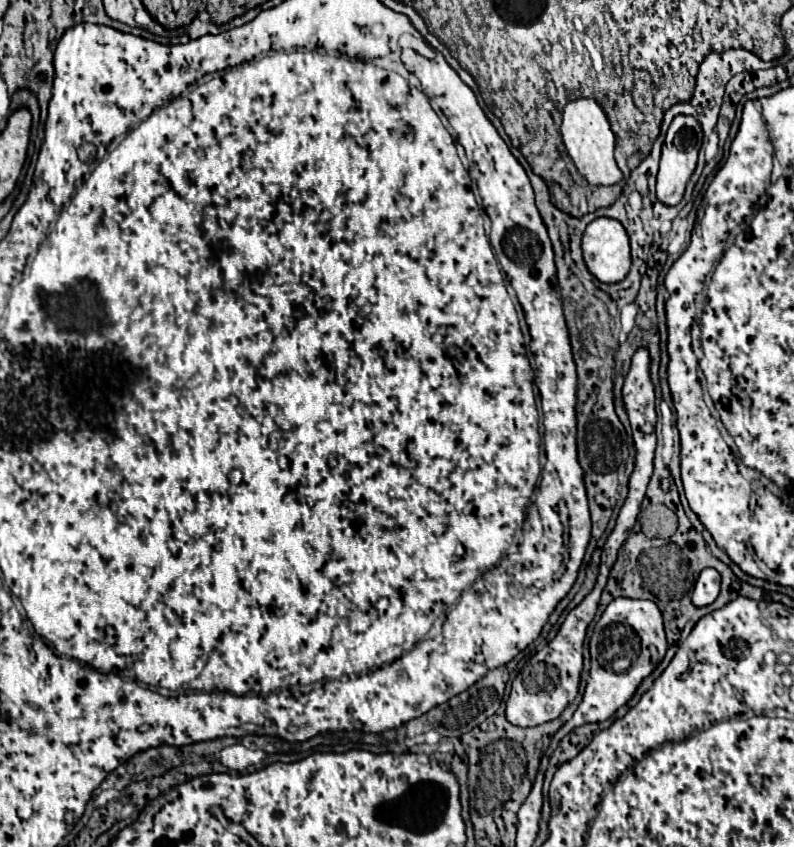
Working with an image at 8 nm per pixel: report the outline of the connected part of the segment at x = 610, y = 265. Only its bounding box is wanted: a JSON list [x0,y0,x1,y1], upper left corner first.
[582,219,630,283]

